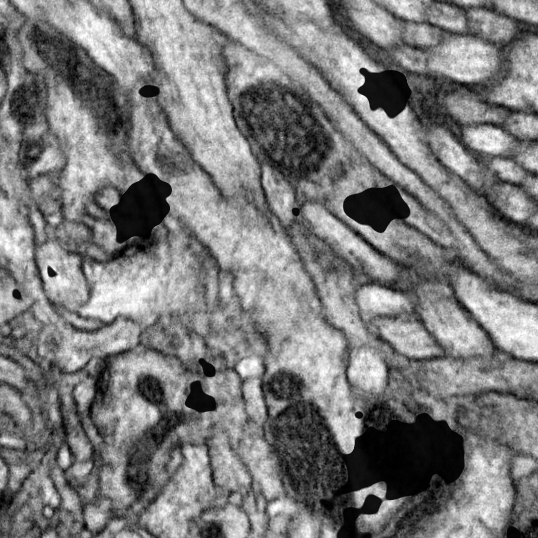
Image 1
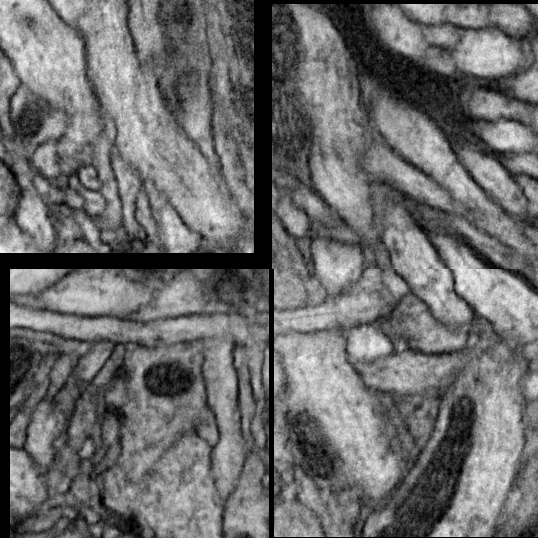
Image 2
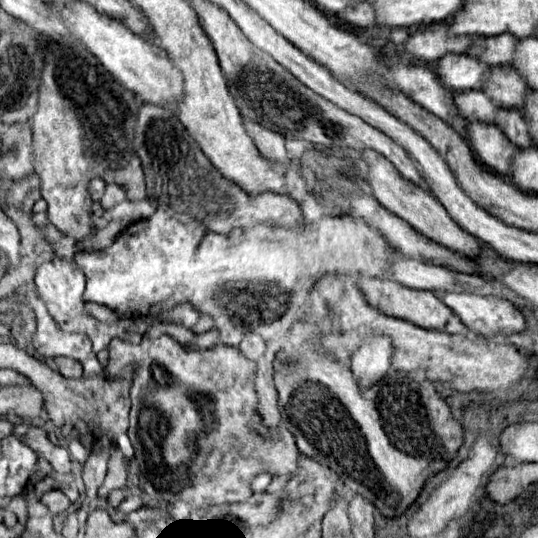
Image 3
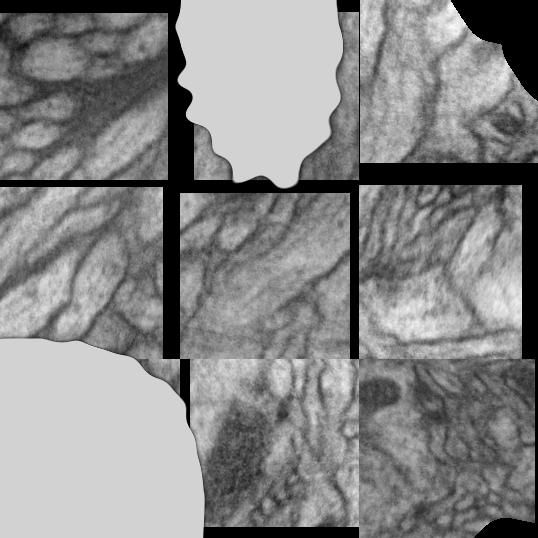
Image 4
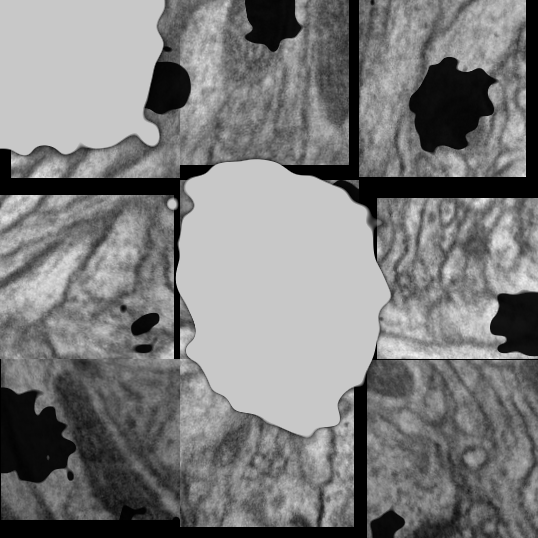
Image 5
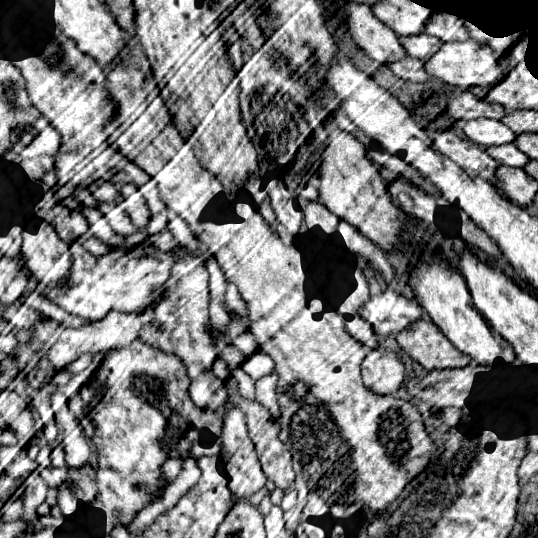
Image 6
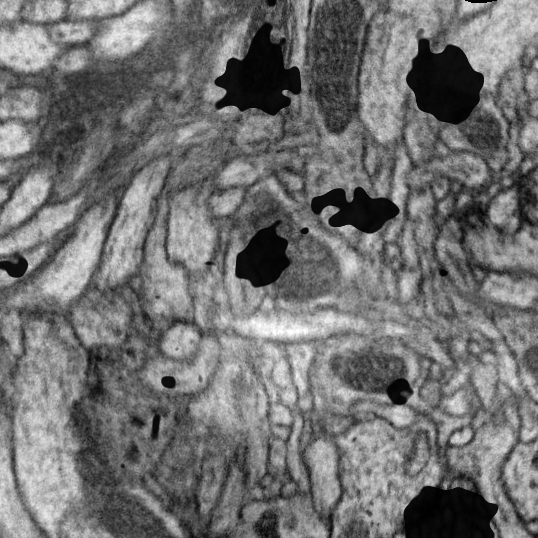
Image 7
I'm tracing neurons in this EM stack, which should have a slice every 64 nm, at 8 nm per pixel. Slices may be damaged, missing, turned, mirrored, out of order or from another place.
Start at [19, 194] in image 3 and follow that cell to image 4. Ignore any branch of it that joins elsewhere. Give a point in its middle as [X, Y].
[495, 149]

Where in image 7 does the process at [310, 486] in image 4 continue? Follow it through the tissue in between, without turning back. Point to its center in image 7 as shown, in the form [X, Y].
[290, 529]

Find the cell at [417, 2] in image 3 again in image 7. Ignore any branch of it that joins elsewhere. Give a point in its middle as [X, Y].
[23, 49]

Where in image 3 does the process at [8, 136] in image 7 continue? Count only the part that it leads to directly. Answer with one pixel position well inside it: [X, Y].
[455, 71]

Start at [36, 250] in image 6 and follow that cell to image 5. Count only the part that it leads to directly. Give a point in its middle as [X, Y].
[503, 245]

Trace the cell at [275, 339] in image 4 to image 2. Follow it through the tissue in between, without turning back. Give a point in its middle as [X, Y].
[232, 289]

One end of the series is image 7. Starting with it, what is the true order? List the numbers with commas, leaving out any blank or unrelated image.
7, 5, 2, 4, 6, 1, 3

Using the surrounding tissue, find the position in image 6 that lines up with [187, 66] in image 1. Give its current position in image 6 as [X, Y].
[194, 60]

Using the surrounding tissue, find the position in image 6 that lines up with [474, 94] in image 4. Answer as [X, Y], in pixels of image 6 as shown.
[59, 93]

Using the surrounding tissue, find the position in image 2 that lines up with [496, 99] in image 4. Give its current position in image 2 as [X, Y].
[33, 91]

